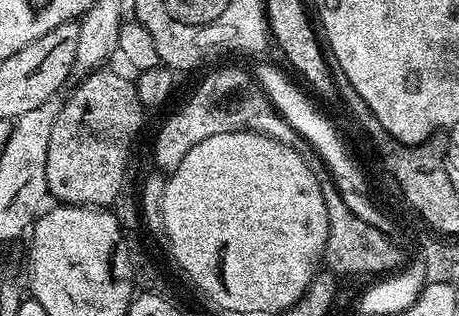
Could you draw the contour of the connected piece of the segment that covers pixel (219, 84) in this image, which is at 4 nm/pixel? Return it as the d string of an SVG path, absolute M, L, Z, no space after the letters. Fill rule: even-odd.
M220 68L212 72L192 92L192 97L164 120L168 128L222 128L225 132L257 132L266 138L274 138L296 149L306 166L320 184L322 198L326 202L328 215L328 241L324 247L323 263L328 264L332 272L340 276L356 276L361 272L370 278L380 278L401 267L400 252L392 245L392 236L387 231L376 229L368 222L358 218L354 211L342 200L338 186L332 181L330 170L315 149L311 147L286 122L286 118L272 105L270 98L260 88L259 82L251 71L243 72L240 68Z

